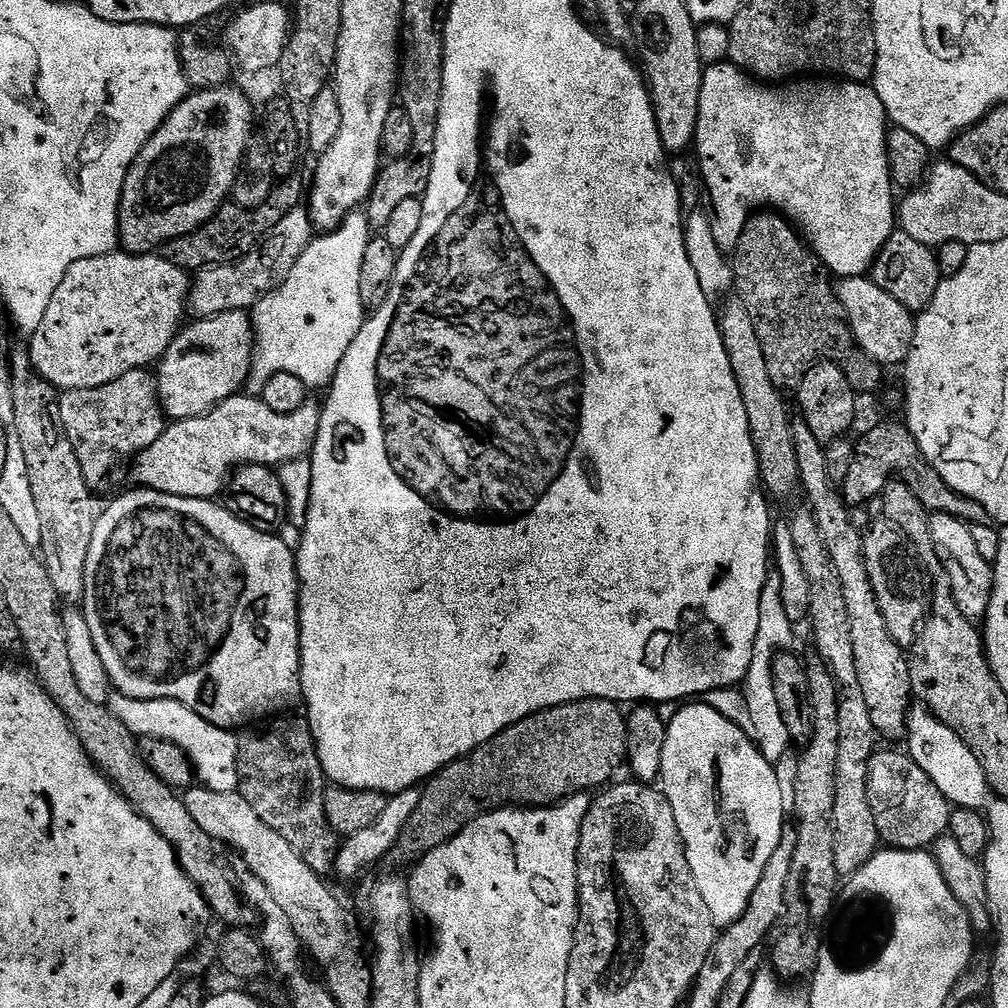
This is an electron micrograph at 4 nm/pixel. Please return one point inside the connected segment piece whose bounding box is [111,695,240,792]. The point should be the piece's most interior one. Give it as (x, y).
(213, 752)

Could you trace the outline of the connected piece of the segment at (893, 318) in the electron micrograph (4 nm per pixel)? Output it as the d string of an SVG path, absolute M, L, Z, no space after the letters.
M867 275L841 279L838 295L857 346L881 366L903 365L908 359L916 333L916 316L911 310L902 306L898 298L890 298L890 294L886 294L886 290L882 290L882 286L878 286L876 281Z

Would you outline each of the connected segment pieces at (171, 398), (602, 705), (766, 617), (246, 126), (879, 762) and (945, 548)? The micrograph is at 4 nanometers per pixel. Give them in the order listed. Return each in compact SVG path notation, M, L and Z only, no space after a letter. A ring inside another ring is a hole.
M230 310L191 322L192 325L181 327L154 372L160 405L164 407L165 417L172 422L205 416L223 400L237 395L252 373L254 333L252 317L247 311Z
M575 700L569 704L559 704L553 708L547 708L541 712L536 712L532 716L522 718L522 722L518 722L514 726L502 730L490 742L478 746L473 752L466 754L460 760L448 764L423 785L420 793L420 801L418 802L418 810L414 810L414 814L410 814L406 826L398 838L398 842L391 850L390 860L393 860L396 864L408 864L407 866L415 865L426 854L430 854L430 850L434 850L438 846L442 846L446 841L454 839L463 828L473 824L479 816L484 815L486 812L495 812L497 808L507 808L509 806L519 806L522 808L551 808L553 804L560 804L570 796L591 793L591 788L596 788L595 790L603 789L605 785L613 779L611 776L619 770L620 764L622 768L628 755L628 721L626 719L625 709L622 710L620 708L623 707L615 700Z
M771 581L765 585L762 599L759 602L759 626L755 634L754 654L750 662L750 670L744 675L742 691L746 698L747 709L750 710L751 721L754 722L752 740L767 761L775 764L789 753L792 741L789 730L782 721L773 686L773 658L779 652L789 651L794 645L794 623L788 618L780 594L779 581Z
M225 86L193 91L167 116L162 122L160 129L150 138L150 142L146 142L146 146L142 146L138 158L134 158L134 162L126 174L126 182L122 186L118 244L123 251L130 252L134 256L146 256L155 253L157 250L163 249L164 245L170 243L171 240L177 240L183 236L190 235L192 232L196 232L202 225L207 223L210 218L214 218L214 214L219 211L220 208L224 207L226 201L233 195L234 189L236 188L236 179L238 178L241 168L244 167L244 156L247 155L248 149L254 140L254 137L252 137L252 123L254 123L255 120L257 123L258 120L257 113L256 116L254 113L256 112L254 111L253 104L247 100L238 87Z
M907 751L873 752L868 763L868 797L870 810L874 810L874 826L878 826L880 839L888 848L900 848L903 852L928 850L948 832L953 805Z
M931 513L929 522L930 538L936 551L936 559L943 575L948 575L950 595L958 602L958 610L969 622L979 625L988 613L994 578L993 565L986 558L982 558L976 545L976 533L967 523L952 517L950 514Z

